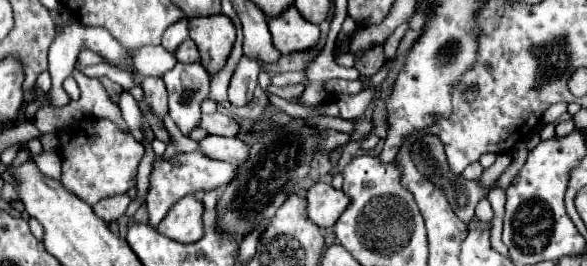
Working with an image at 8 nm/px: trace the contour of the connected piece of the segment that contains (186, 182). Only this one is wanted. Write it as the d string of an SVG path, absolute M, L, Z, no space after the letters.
M185 152L173 156L173 160L155 158L151 170L151 186L147 194L147 208L149 208L149 224L157 226L169 212L169 208L187 194L195 194L199 190L215 190L219 186L227 186L237 172L237 166L229 162L219 162L203 156L201 152Z

